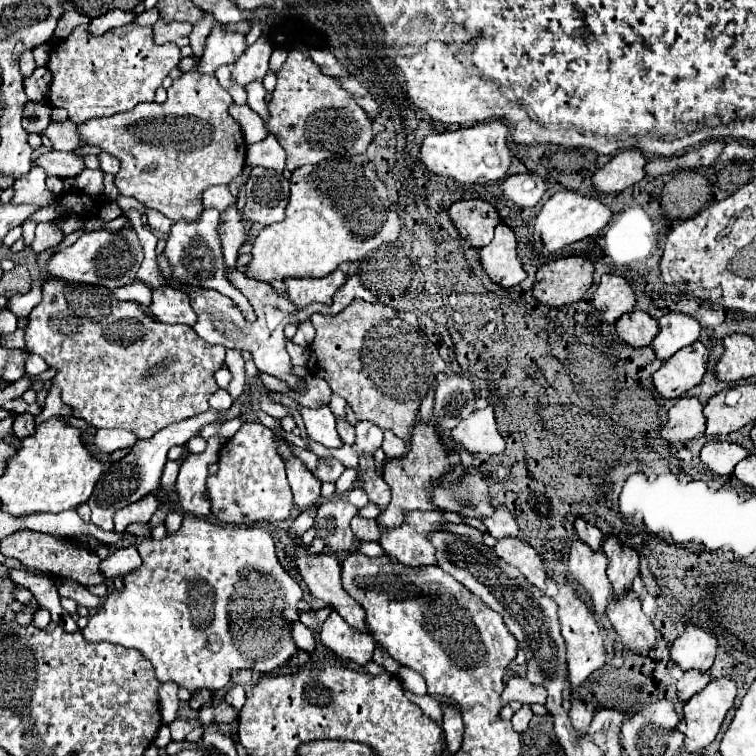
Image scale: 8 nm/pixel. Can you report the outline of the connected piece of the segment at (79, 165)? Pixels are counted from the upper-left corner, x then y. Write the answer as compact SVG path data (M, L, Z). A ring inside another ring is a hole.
M49 151L45 155L41 155L35 165L41 165L47 175L55 175L55 177L77 177L83 169L83 155L77 153L59 153L59 151Z

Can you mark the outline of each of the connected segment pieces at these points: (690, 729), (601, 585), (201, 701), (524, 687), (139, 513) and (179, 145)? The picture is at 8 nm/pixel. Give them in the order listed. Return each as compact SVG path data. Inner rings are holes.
M717 677L717 679L711 679L711 683L707 683L707 687L703 691L695 693L685 703L685 717L679 723L679 731L685 735L687 751L701 751L715 739L715 735L719 733L719 727L725 719L725 713L733 707L735 695L737 695L735 681L731 677Z
M575 539L571 543L569 573L581 587L587 589L587 593L591 597L591 607L597 615L605 613L609 597L613 595L613 587L605 573L607 563L609 561L601 549L593 551L581 539Z
M199 689L199 691L195 691L195 693L191 695L189 707L191 707L191 709L201 709L201 705L205 705L207 701L211 701L211 693L209 693L207 689Z
M513 675L503 691L503 703L507 705L509 701L521 701L521 703L545 703L547 699L547 689L541 685L533 685L525 677Z
M151 493L151 495L143 497L141 501L131 503L129 507L117 511L117 515L115 515L115 533L123 533L127 529L127 525L131 525L135 521L149 523L149 519L157 511L157 507L159 507L159 499Z
M189 71L189 73L183 73L177 81L173 81L173 85L167 89L167 101L163 105L159 103L139 103L137 107L133 107L131 111L127 113L115 113L111 117L101 117L101 119L89 119L89 123L83 123L79 125L79 137L87 143L87 145L99 145L103 151L115 155L119 161L121 161L121 171L115 175L115 185L119 187L119 193L125 195L125 197L133 197L137 199L139 203L143 203L145 207L149 209L157 209L161 211L165 217L169 217L171 221L187 221L187 223L193 223L199 219L199 215L203 213L203 203L201 203L201 193L211 187L211 185L227 185L231 183L237 175L241 175L243 167L245 167L245 139L243 139L243 131L241 131L241 125L229 115L229 107L233 103L231 95L219 85L217 77L215 75L203 75L199 71Z

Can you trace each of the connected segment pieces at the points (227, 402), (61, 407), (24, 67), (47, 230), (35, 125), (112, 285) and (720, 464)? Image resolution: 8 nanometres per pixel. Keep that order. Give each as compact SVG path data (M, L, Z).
M219 389L215 395L211 395L211 401L209 403L211 403L211 407L221 416L231 407L233 399L231 399L231 395L225 389Z
M53 383L51 385L51 389L49 389L49 401L45 403L45 407L43 407L43 411L41 411L41 415L37 415L35 417L35 421L37 423L41 423L41 421L47 421L51 417L59 417L59 415L63 415L63 417L69 417L71 415L71 409L61 401L61 389Z
M25 51L23 55L21 55L21 73L23 73L23 77L29 77L33 71L35 71L35 59L33 59L33 51Z
M51 221L51 223L39 223L35 239L31 243L31 249L33 249L33 253L39 255L39 253L43 253L43 251L47 251L47 249L51 249L55 245L59 245L63 241L63 237L65 235L61 233L61 229L57 227L55 221Z
M29 101L25 105L25 111L23 111L23 127L29 133L43 133L47 129L47 125L51 123L49 117L51 117L51 107L49 105Z
M123 227L121 231L115 233L107 229L97 229L83 233L73 245L57 251L47 265L47 277L59 277L69 279L71 283L91 283L103 285L107 289L117 289L135 281L141 261L143 247L133 229Z
M709 441L701 449L701 461L717 475L733 473L735 465L743 461L747 455L749 451L745 447L727 441Z

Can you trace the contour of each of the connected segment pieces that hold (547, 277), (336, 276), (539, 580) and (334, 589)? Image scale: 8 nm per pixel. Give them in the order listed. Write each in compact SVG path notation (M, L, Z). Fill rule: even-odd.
M565 257L551 261L537 271L533 295L551 307L581 301L593 285L593 263L585 257Z
M341 269L321 277L321 279L287 279L287 293L297 307L307 307L309 303L331 303L335 291L345 283L345 273Z
M499 539L493 551L505 563L517 567L521 571L521 575L531 585L535 585L537 589L545 591L547 573L543 569L541 557L537 555L537 551L527 541L523 541L523 539Z
M295 537L293 539L295 543L295 561L297 561L297 571L299 575L303 577L305 584L312 593L312 595L324 601L337 611L339 615L345 619L355 631L361 631L361 633L367 633L367 623L365 623L365 611L361 605L357 605L353 601L353 597L349 597L343 587L341 587L341 579L339 579L339 573L341 573L341 567L339 567L339 561L335 555L329 555L329 553L309 553L309 545L305 545L301 541L301 537ZM331 577L331 579L329 579Z

